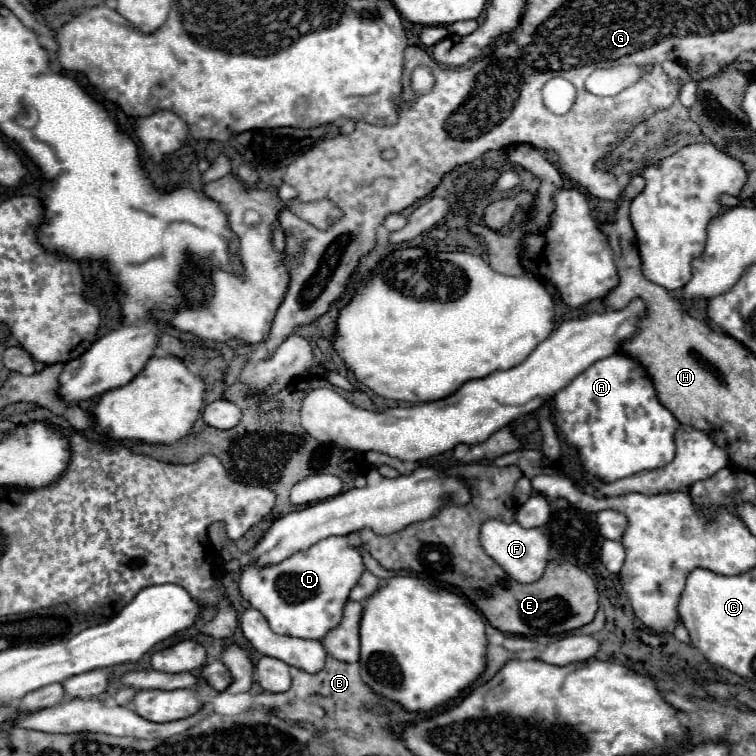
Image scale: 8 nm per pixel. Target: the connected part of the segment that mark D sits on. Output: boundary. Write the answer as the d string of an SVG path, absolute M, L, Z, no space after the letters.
M346 535L328 537L306 551L290 555L278 565L244 565L240 569L238 587L242 599L246 599L266 617L274 633L322 641L328 631L340 625L348 595L364 569L360 549L350 545Z

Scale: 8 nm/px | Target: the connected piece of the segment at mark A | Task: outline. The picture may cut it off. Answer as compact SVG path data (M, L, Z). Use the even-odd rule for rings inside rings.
M626 353L596 361L554 397L554 421L564 441L578 451L588 477L612 483L668 465L674 459L678 419L658 401L648 371Z

